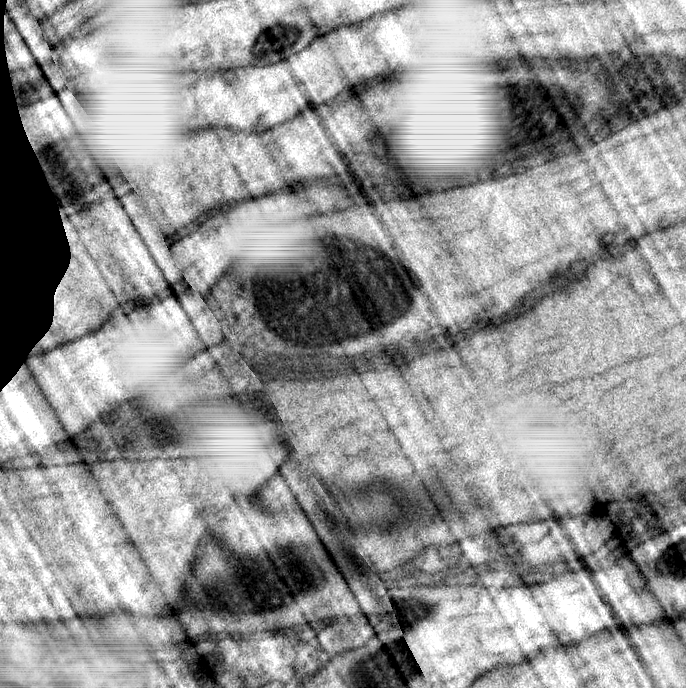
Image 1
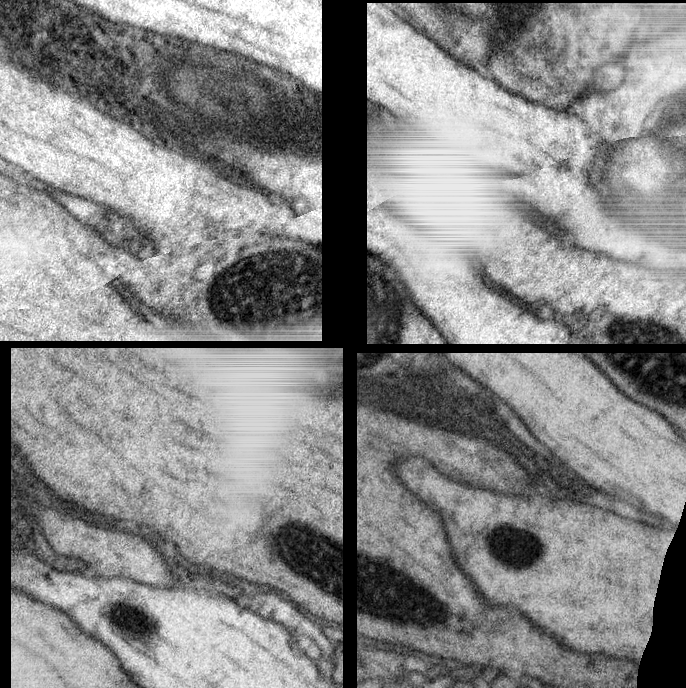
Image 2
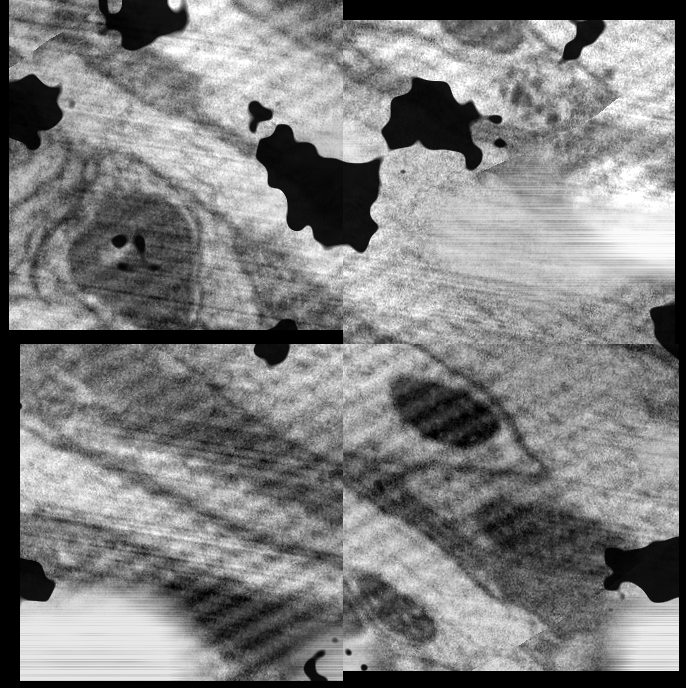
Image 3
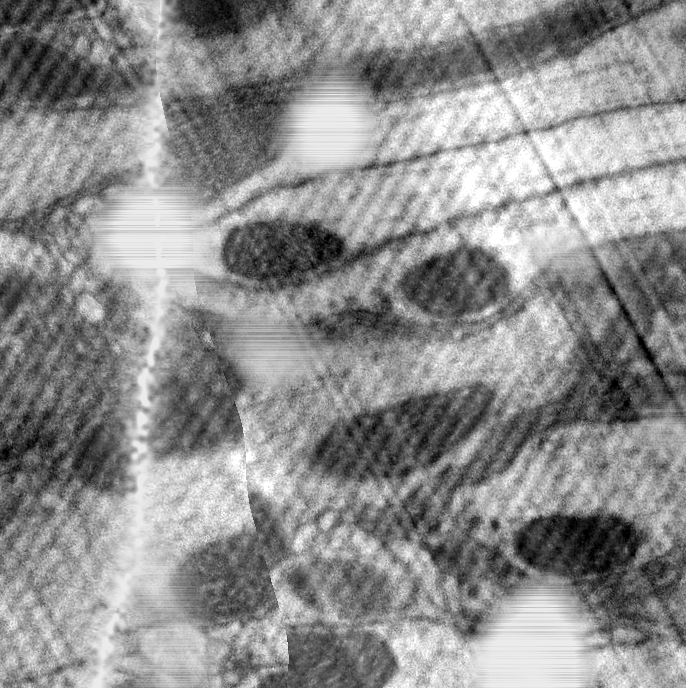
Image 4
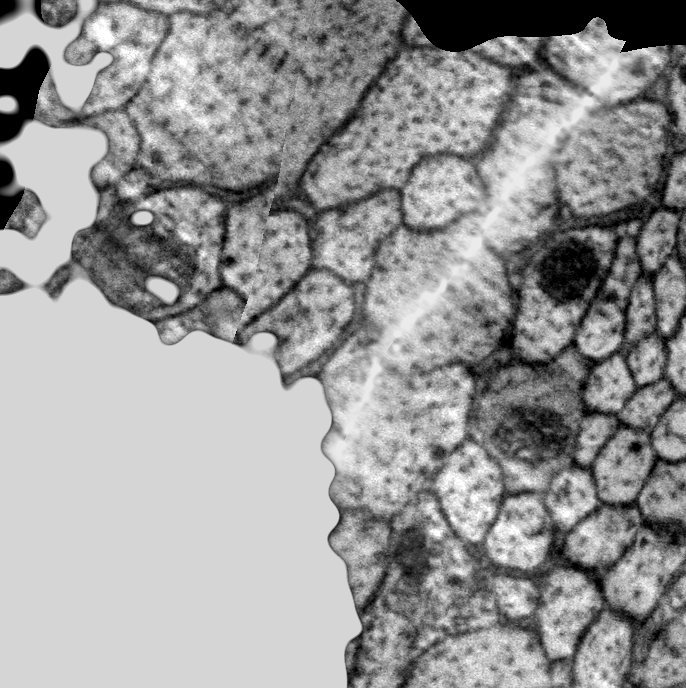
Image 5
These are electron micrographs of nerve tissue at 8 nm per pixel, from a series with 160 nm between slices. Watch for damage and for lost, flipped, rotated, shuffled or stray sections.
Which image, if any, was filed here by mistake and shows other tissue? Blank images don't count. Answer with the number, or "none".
5

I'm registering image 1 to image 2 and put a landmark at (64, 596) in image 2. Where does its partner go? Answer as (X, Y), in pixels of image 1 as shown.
(531, 618)

